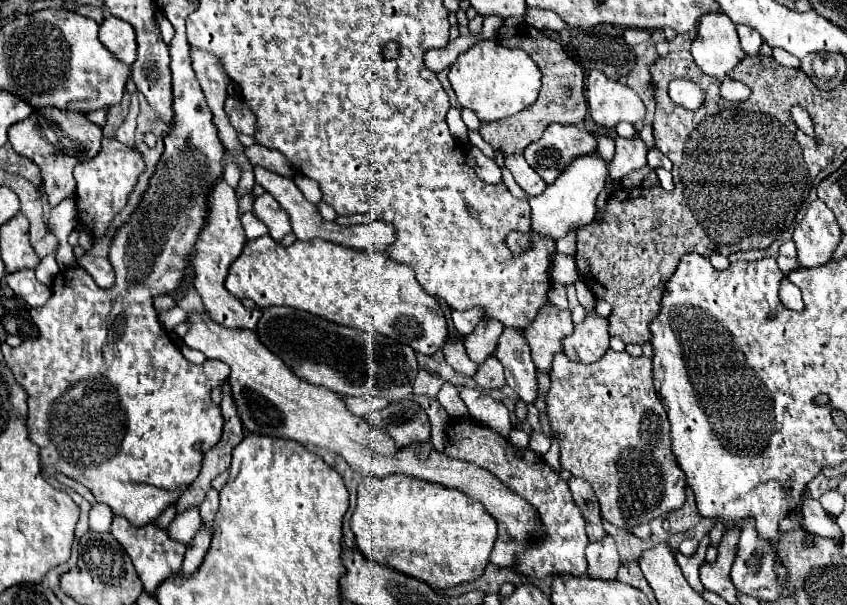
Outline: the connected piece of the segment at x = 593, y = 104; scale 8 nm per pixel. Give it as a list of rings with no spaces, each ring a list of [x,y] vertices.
[[[591,70],[587,76],[587,102],[591,118],[605,128],[615,128],[621,120],[639,124],[647,112],[643,100],[629,86],[597,70]]]

